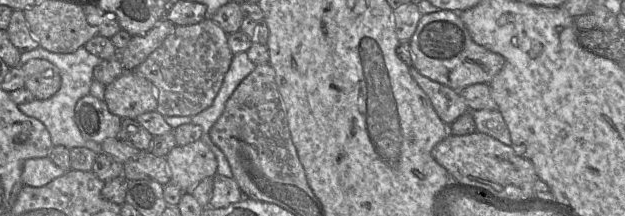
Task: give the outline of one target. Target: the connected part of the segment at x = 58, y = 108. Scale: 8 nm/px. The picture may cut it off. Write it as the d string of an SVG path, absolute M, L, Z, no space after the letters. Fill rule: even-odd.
M40 46L34 50L21 53L21 65L31 59L44 59L55 65L61 76L61 87L56 94L48 99L34 99L29 103L18 104L19 110L25 115L34 117L44 124L50 134L53 146L61 145L69 150L75 147L86 147L96 154L103 152L100 144L94 141L86 142L84 140L75 122L76 103L80 98L90 94L90 86L94 80L93 70L103 59L89 53L84 46L78 48L73 53L66 54L49 52Z

